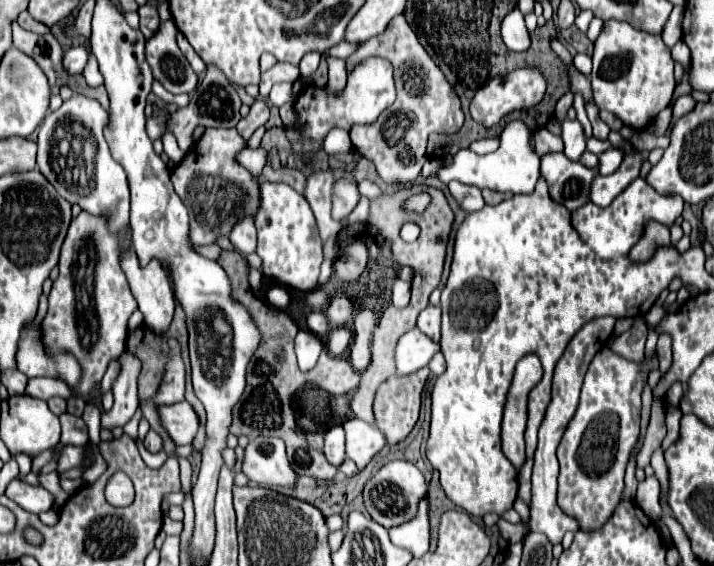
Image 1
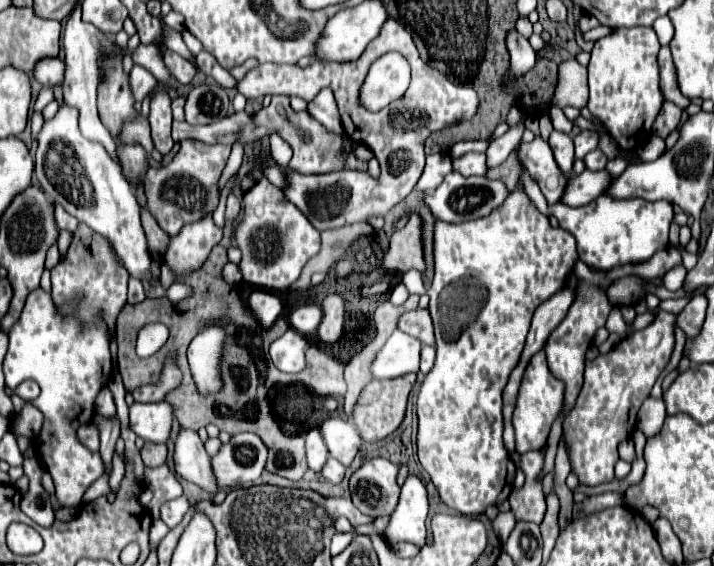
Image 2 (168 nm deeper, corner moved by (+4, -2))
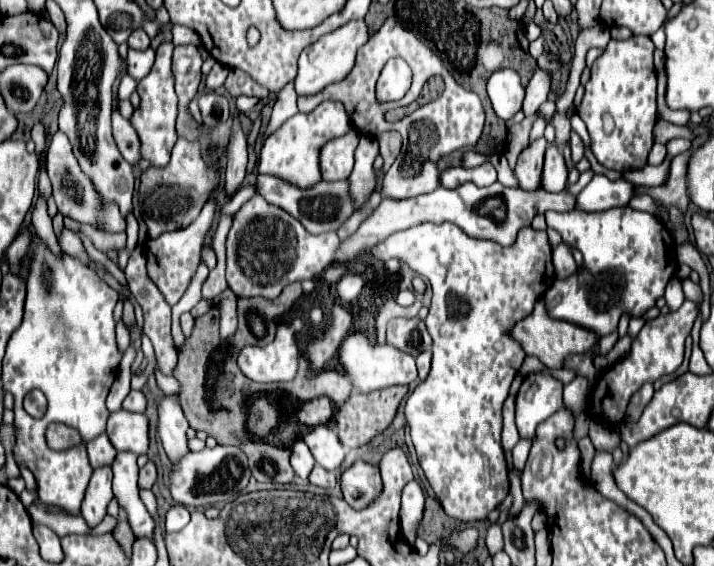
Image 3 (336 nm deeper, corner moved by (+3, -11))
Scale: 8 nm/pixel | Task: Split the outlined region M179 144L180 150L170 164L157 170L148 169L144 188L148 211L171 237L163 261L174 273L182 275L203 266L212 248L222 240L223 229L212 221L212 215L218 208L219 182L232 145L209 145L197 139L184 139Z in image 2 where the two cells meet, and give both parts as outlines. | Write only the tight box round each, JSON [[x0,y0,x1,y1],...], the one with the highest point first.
[[145,139,232,235],[163,215,223,275]]

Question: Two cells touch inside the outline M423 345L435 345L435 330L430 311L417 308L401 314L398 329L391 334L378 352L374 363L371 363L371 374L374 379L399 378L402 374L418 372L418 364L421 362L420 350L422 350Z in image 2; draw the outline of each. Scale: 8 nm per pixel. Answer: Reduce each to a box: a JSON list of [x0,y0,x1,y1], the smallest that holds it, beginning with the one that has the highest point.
[[398,308,435,345],[371,329,422,379]]

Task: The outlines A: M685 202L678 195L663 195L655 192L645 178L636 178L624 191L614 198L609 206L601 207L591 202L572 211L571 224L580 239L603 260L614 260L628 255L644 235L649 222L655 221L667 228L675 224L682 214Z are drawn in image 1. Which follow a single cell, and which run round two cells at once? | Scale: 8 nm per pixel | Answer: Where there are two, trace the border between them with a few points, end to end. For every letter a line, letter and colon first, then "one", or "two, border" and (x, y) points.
A: one

